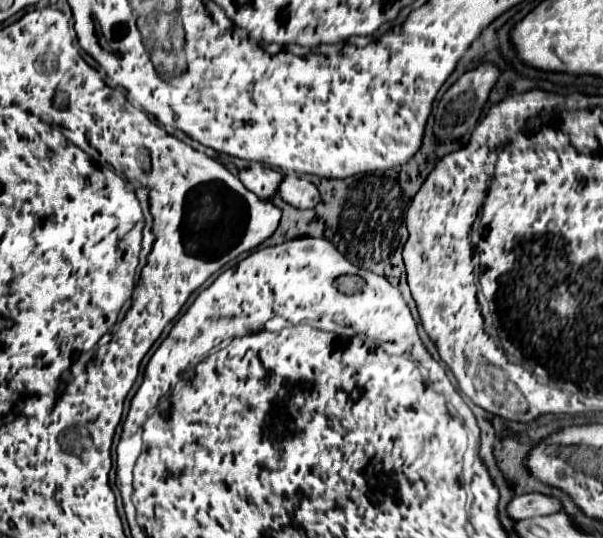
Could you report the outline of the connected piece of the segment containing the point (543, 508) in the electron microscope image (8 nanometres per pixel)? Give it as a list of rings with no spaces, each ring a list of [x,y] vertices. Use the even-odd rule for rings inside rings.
[[[541,492],[533,494],[523,494],[523,496],[513,496],[511,504],[507,506],[507,512],[515,520],[523,518],[535,518],[535,516],[547,516],[563,510],[563,502],[553,496],[545,496]]]

